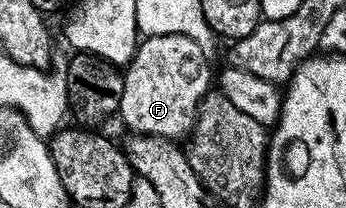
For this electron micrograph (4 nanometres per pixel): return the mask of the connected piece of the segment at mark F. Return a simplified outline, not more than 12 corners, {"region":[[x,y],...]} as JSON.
{"region":[[186,36],[144,37],[123,72],[119,120],[184,141],[211,88]]}

